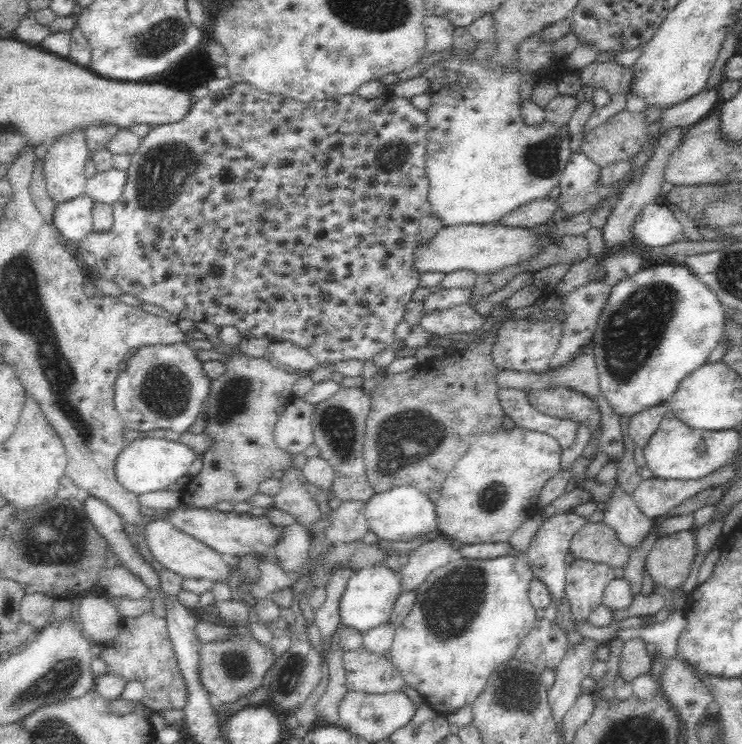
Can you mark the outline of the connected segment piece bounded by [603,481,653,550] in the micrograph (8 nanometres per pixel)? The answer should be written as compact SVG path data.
M615 481L612 488L614 494L606 502L603 522L617 533L617 538L624 546L629 550L636 550L647 538L653 526L653 520L642 514L633 496L622 491Z

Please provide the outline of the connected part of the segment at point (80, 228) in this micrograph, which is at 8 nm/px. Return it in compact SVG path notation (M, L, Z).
M82 194L74 200L56 205L52 225L67 246L85 239L93 231L91 214L94 203L91 196Z

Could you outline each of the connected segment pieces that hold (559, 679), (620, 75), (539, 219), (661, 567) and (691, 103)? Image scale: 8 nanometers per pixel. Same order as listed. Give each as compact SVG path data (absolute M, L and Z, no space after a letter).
M583 638L580 643L568 648L564 658L555 668L555 681L547 690L547 697L556 725L563 722L566 712L581 695L580 684L589 676L593 664L591 654L603 645Z
M592 62L576 70L582 77L582 85L604 89L608 95L632 95L632 67L625 67L613 62Z
M544 197L530 201L528 204L522 205L514 212L504 216L498 220L498 223L511 227L531 228L538 224L549 225L552 214L558 210L558 198L550 199Z
M694 531L668 534L652 546L654 548L649 551L645 566L656 586L670 590L692 586L692 573L695 573L698 557Z
M718 88L711 90L702 90L699 94L688 98L684 102L679 102L674 106L669 106L662 110L658 120L660 129L659 136L666 132L670 127L680 127L682 130L688 130L695 122L698 122L704 115L707 115L712 109L716 109L721 103Z

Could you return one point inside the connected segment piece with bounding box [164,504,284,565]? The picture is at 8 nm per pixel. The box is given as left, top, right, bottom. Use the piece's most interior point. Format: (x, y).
(231, 534)

